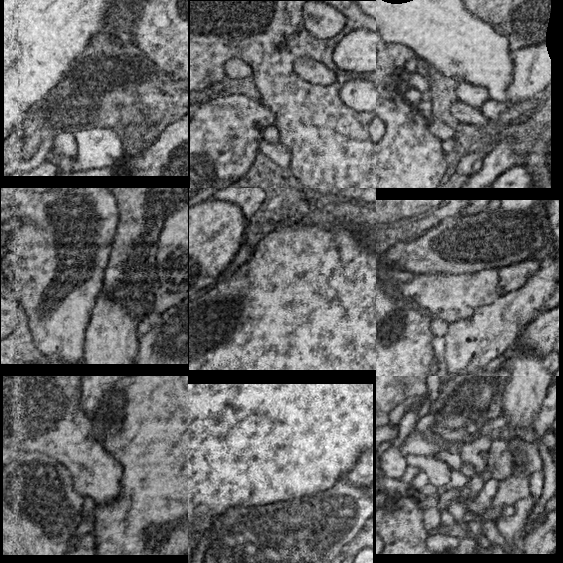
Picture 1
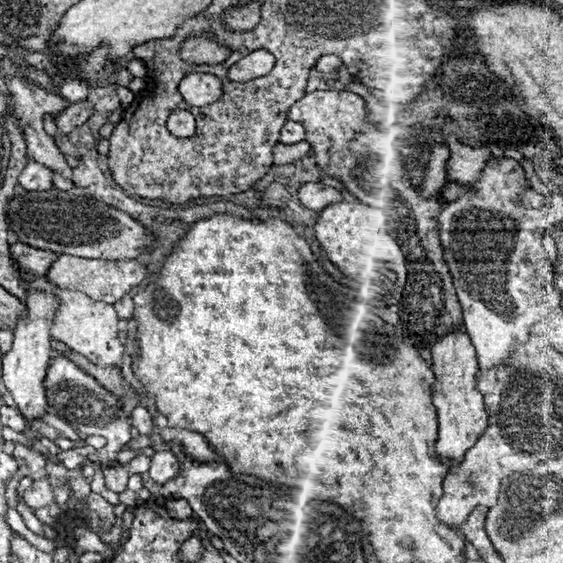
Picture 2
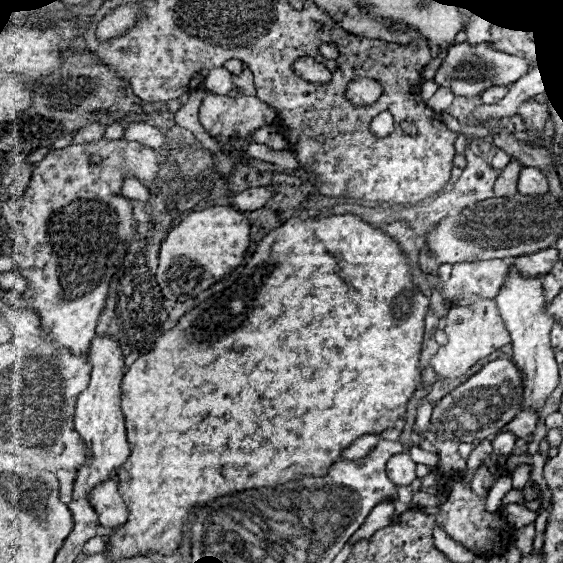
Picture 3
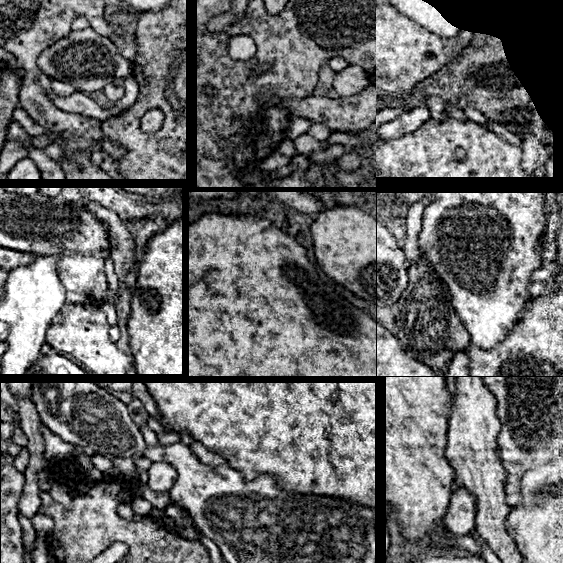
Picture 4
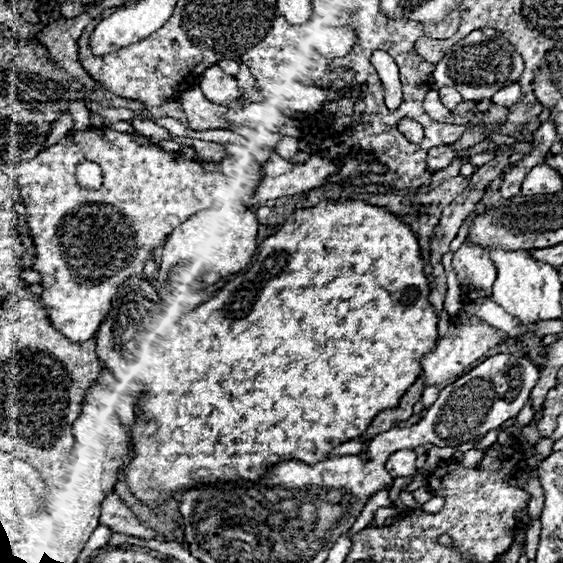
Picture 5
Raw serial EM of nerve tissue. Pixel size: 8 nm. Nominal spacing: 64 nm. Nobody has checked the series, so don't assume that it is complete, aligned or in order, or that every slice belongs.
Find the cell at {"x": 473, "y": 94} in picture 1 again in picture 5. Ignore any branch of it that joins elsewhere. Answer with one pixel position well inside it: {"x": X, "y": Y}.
{"x": 508, "y": 97}

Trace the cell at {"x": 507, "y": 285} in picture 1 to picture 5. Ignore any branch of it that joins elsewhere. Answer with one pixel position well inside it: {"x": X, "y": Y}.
{"x": 555, "y": 257}

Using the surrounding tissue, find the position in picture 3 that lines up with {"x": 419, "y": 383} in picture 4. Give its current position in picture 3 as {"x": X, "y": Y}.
{"x": 154, "y": 382}

